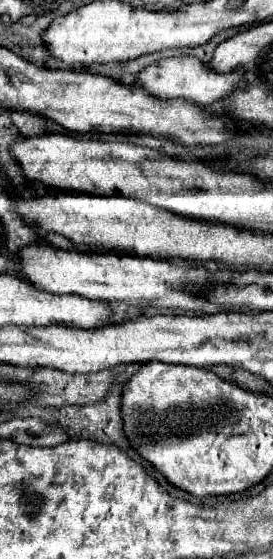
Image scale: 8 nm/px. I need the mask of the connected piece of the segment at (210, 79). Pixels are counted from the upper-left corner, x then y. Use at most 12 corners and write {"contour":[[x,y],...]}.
{"contour":[[193,56],[161,58],[135,76],[147,94],[197,106],[225,98],[243,72]]}

